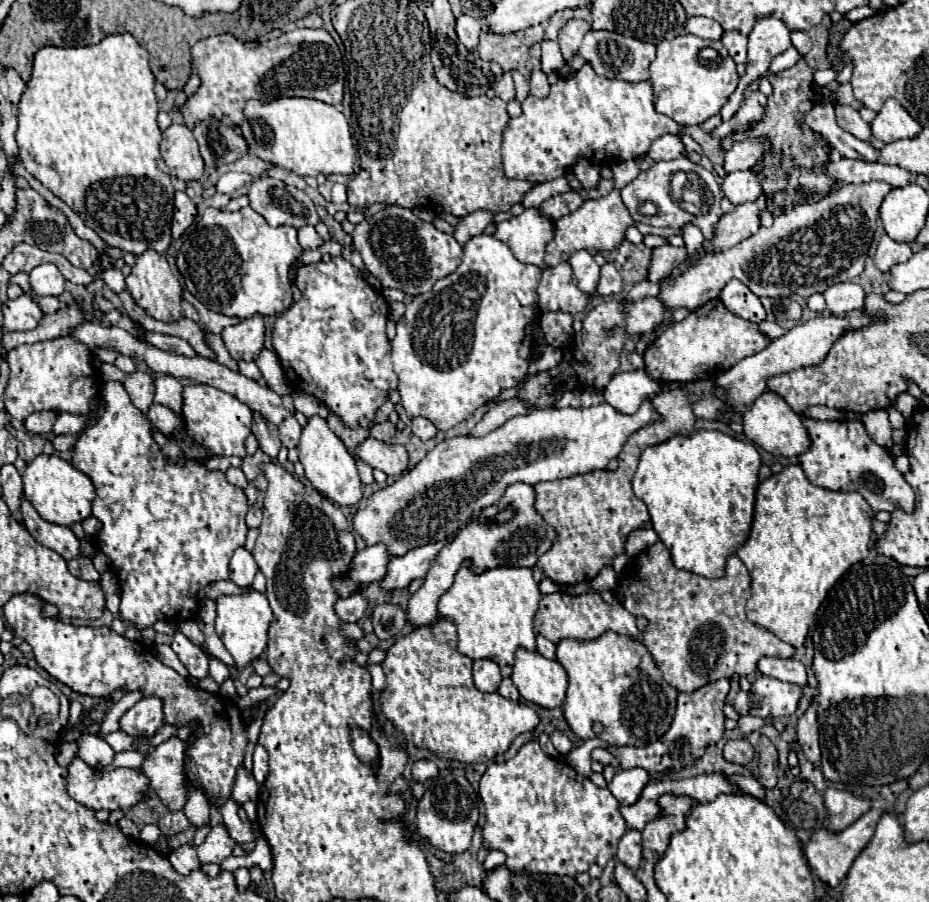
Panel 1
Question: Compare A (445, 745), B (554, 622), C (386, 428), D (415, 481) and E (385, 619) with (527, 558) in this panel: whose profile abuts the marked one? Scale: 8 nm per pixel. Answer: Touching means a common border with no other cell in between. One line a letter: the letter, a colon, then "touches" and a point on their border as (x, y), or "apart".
A: touches (428, 625)
B: apart
C: apart
D: touches (491, 504)
E: touches (405, 615)

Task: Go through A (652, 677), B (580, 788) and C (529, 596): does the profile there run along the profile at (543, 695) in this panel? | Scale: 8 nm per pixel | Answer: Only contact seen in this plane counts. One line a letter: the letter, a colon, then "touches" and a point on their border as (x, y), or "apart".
A: touches (567, 680)
B: apart
C: touches (522, 648)

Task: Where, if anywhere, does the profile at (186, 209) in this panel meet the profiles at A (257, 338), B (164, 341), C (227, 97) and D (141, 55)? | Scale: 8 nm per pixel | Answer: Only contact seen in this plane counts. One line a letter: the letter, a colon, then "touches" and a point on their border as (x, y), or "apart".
A: apart
B: apart
C: apart
D: touches (172, 216)

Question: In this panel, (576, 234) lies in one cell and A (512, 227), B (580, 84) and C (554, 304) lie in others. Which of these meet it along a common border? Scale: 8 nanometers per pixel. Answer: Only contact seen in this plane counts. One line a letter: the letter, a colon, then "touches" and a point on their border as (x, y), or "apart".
A: touches (548, 243)
B: touches (622, 160)
C: touches (556, 264)

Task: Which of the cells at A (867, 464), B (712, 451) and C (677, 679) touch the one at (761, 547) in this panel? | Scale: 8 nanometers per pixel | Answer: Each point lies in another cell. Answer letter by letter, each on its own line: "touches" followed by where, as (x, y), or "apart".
A: touches (835, 490)
B: touches (752, 519)
C: touches (746, 603)

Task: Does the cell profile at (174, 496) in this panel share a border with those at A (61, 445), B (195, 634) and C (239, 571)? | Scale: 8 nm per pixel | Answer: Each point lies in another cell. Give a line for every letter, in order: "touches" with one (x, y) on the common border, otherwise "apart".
A: touches (74, 444)
B: touches (186, 619)
C: touches (229, 561)

